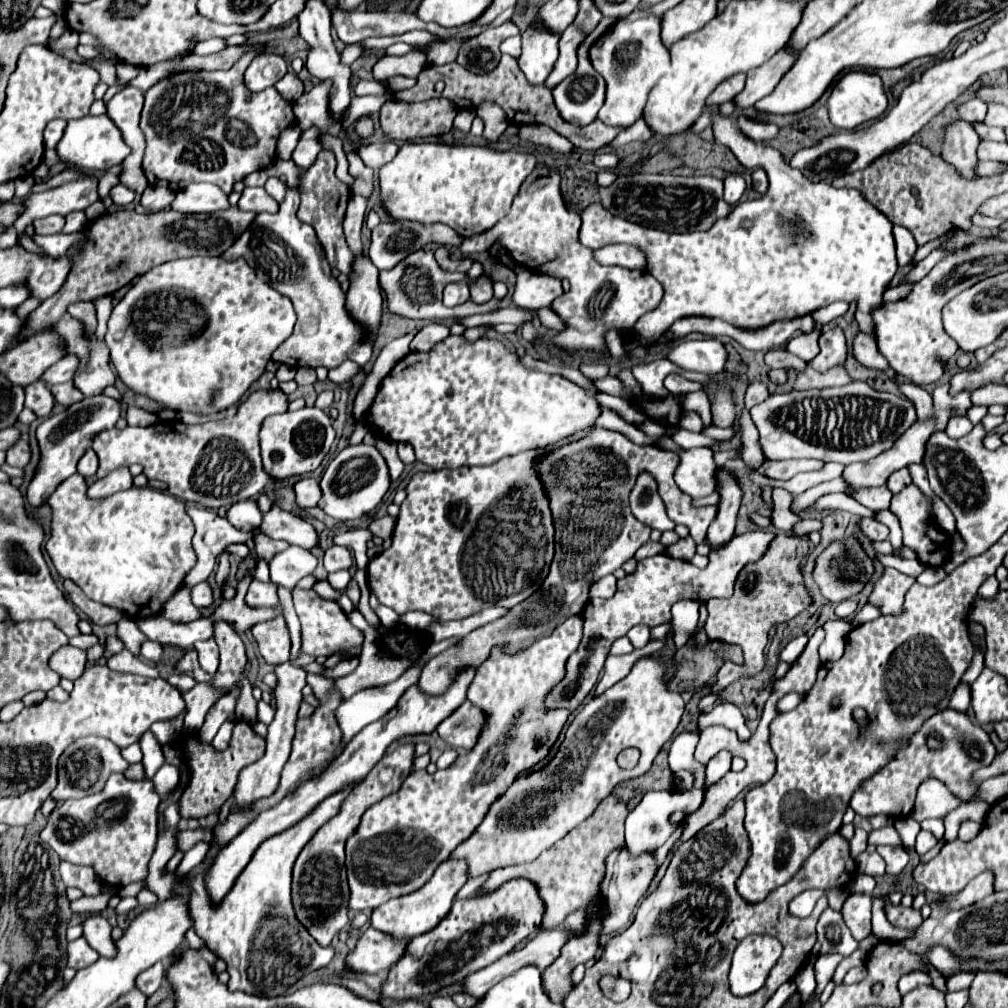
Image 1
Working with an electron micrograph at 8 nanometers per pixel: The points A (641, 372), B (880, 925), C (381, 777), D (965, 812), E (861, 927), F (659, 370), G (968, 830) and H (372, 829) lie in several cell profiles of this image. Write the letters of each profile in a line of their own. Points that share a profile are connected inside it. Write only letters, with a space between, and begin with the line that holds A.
A F
B
C
D
E
G
H

